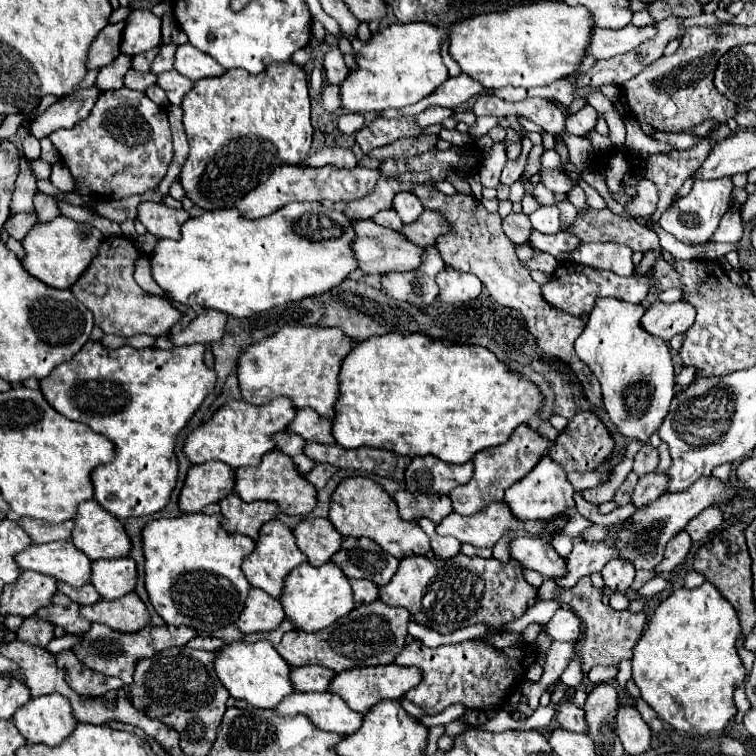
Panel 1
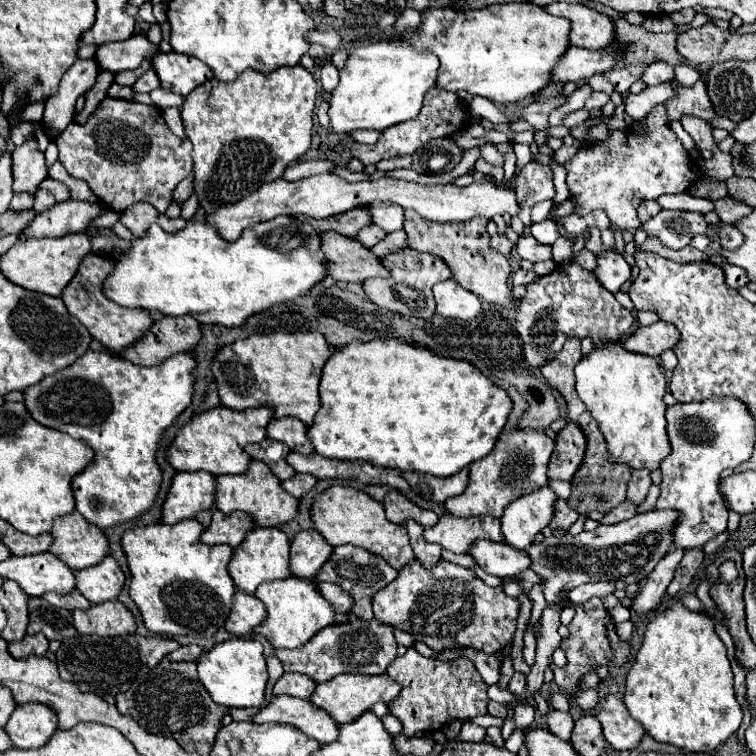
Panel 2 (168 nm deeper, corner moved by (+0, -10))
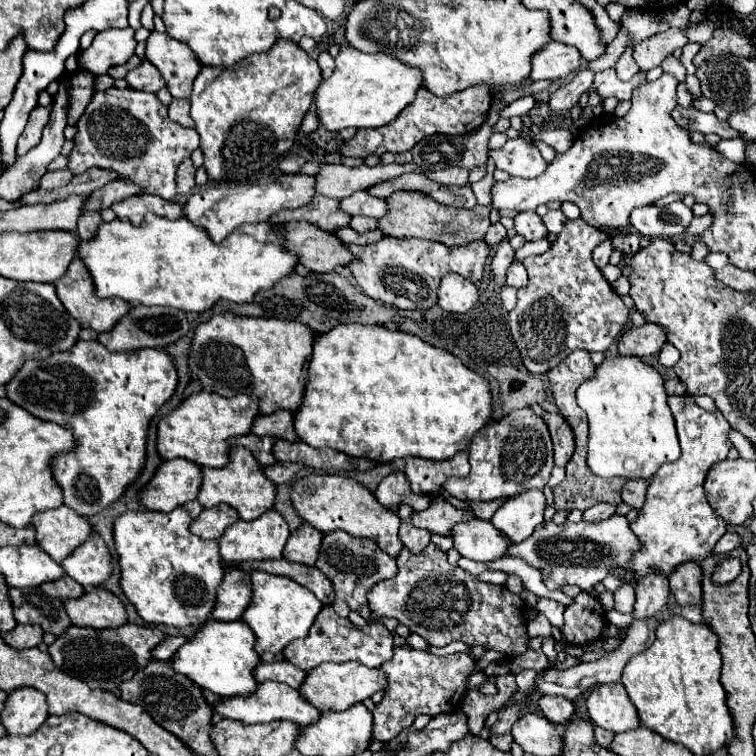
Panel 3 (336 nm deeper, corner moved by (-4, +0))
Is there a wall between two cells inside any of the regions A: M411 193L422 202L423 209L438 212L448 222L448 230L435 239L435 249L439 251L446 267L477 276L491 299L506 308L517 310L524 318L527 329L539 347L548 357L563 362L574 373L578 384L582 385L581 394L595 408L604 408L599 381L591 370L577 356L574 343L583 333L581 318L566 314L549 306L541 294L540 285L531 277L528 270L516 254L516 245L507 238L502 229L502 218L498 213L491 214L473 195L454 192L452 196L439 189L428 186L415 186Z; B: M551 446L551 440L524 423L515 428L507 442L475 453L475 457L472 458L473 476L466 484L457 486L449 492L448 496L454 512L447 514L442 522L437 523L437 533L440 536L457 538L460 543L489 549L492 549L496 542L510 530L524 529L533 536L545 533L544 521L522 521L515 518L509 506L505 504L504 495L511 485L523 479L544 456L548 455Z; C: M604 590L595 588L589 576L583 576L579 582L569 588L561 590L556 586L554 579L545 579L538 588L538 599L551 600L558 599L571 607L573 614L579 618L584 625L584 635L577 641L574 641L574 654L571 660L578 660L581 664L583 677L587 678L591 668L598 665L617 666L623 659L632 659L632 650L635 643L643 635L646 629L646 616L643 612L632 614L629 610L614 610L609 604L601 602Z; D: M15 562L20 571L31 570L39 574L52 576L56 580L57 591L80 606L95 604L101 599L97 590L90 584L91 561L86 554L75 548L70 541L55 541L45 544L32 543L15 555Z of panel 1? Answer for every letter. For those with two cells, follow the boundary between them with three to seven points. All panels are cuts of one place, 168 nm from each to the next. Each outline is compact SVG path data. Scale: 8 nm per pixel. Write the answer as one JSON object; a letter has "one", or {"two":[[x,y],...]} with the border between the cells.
{"A":"one","B":{"two":[[503,501],[489,503],[469,515],[454,511]]},"C":"one","D":{"two":[[56,581],[64,581],[75,587],[89,583]]}}

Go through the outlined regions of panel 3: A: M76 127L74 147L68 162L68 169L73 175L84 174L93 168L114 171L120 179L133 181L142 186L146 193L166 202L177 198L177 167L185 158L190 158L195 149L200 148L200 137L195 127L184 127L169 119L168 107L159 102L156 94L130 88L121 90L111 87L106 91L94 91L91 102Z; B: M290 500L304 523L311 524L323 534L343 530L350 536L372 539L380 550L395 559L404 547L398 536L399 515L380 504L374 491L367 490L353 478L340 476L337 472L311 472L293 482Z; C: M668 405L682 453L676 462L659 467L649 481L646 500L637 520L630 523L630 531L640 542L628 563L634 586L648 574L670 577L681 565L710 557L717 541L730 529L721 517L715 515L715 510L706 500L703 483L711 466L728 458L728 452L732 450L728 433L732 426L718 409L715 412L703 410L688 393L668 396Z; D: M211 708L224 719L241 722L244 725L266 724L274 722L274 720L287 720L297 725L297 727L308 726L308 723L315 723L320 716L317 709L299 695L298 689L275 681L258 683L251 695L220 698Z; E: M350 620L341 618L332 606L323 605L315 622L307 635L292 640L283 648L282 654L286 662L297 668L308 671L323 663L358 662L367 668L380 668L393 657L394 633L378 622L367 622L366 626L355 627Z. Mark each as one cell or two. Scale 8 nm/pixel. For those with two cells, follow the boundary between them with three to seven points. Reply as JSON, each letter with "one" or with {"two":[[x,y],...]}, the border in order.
{"A":"one","B":"one","C":"one","D":"one","E":"one"}

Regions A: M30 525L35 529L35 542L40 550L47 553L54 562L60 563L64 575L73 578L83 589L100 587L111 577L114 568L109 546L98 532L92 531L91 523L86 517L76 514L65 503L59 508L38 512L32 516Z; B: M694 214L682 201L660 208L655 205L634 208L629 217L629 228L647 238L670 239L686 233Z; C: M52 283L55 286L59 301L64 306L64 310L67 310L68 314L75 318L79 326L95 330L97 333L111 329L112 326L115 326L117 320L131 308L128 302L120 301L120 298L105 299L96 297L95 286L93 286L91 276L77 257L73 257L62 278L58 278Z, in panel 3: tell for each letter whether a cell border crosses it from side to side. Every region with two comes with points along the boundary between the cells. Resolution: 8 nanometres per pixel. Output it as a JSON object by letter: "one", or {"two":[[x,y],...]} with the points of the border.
{"A":{"two":[[92,531],[84,541],[59,562]]},"B":"one","C":"one"}

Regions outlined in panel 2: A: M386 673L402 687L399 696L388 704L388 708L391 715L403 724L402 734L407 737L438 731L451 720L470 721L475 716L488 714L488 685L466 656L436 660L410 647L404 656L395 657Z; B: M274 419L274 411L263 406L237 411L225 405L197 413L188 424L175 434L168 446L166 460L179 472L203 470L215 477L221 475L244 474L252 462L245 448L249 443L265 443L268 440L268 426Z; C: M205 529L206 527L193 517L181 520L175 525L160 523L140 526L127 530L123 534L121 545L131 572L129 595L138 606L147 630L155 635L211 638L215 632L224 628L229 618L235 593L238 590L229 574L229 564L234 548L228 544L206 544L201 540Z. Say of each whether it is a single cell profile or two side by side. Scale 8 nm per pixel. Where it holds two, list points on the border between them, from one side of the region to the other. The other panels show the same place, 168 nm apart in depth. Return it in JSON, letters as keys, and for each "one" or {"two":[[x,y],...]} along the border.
{"A":"one","B":"one","C":"one"}

